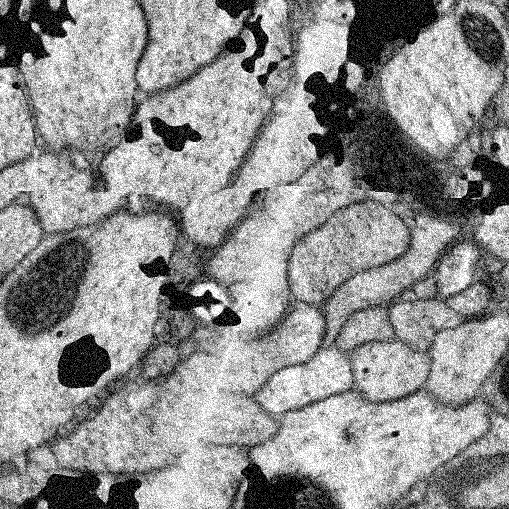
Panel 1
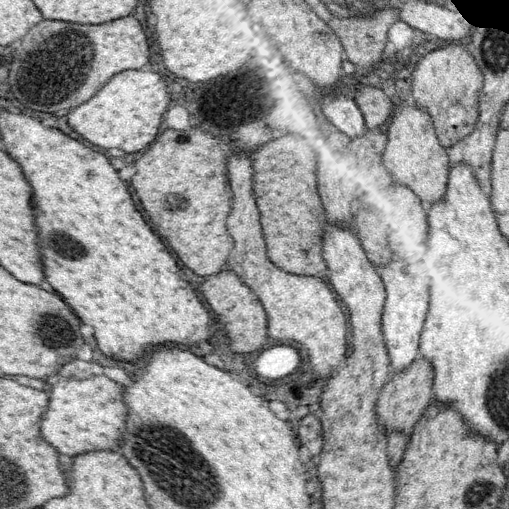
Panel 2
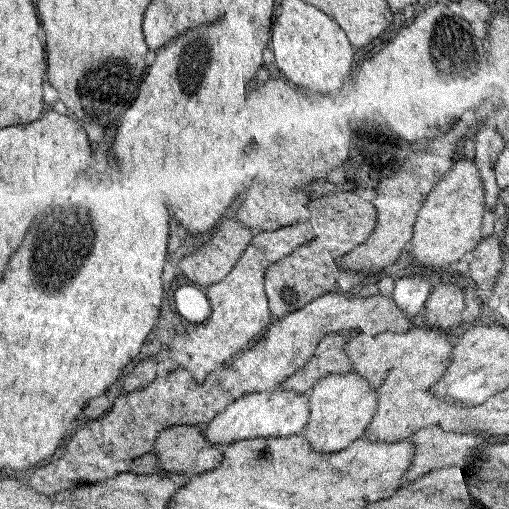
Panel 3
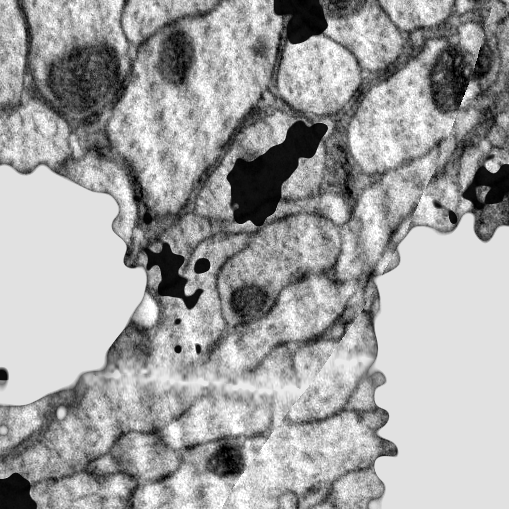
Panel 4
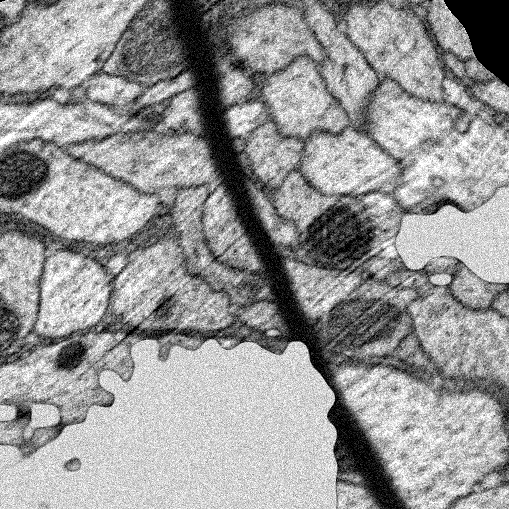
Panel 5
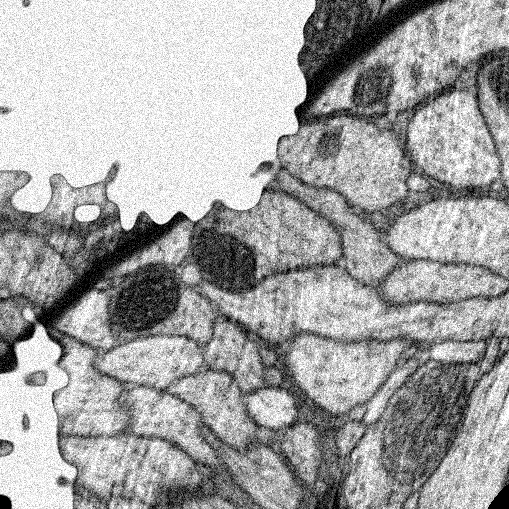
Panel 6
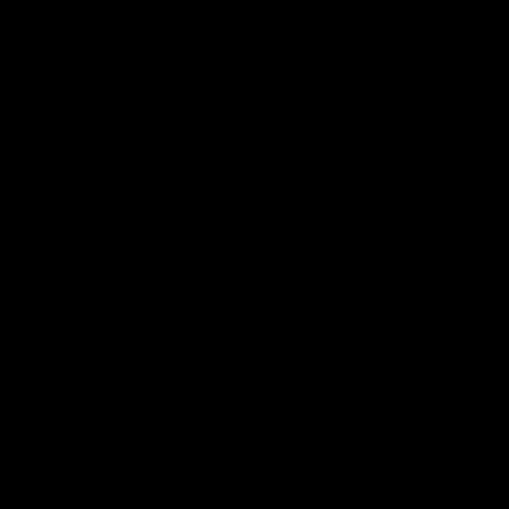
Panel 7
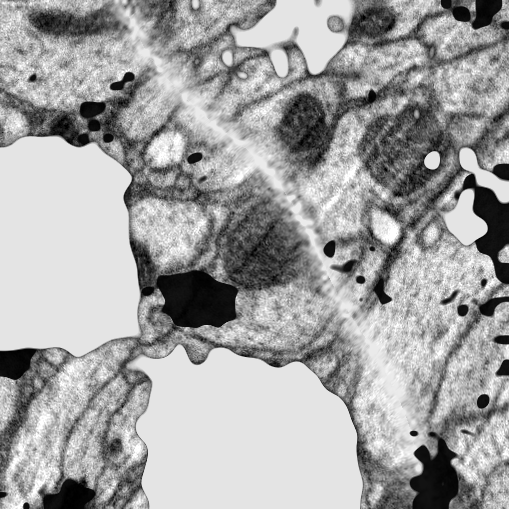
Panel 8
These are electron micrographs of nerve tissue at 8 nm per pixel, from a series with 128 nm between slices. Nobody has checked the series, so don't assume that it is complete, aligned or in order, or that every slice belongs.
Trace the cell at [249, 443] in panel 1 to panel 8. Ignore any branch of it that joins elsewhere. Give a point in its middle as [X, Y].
[445, 35]

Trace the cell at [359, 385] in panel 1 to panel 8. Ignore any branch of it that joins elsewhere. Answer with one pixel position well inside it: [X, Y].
[255, 78]

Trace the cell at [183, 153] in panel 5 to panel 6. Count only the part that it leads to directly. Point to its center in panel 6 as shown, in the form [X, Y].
[439, 283]

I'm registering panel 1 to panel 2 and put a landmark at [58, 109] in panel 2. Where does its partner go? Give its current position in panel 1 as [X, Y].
[307, 9]

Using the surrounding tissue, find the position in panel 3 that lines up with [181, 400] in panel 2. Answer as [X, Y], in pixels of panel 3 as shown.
[121, 247]

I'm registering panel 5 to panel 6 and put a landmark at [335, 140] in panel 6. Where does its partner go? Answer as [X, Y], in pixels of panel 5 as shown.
[155, 317]

